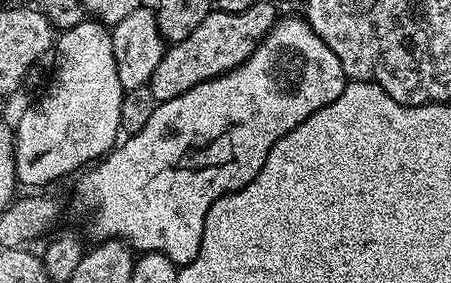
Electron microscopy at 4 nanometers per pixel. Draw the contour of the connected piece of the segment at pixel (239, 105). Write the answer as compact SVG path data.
M287 16L284 20L283 17L276 19L275 25L267 32L267 37L255 47L250 58L241 62L241 66L229 70L223 76L201 82L197 86L193 86L193 90L185 90L185 94L181 94L177 98L169 98L156 103L149 116L149 122L145 123L141 130L128 135L122 142L116 143L105 158L92 163L78 177L80 180L75 184L75 200L91 215L91 232L96 236L94 239L99 242L104 240L129 242L130 247L139 254L160 252L165 254L165 258L172 260L176 266L193 262L193 258L197 258L199 253L199 247L203 241L205 218L209 214L213 202L217 202L227 193L241 190L249 182L253 182L253 178L257 178L261 166L265 166L265 158L269 158L269 150L273 150L277 141L285 138L285 134L289 134L289 130L301 126L305 122L305 118L309 118L314 112L321 110L321 106L329 106L329 102L333 102L337 98L337 94L341 94L341 90L347 83L349 83L347 75L343 72L337 54L333 54L333 50L329 50L329 46L325 46L325 42L321 42L321 38L312 30L306 19L299 17L298 20L295 16Z

